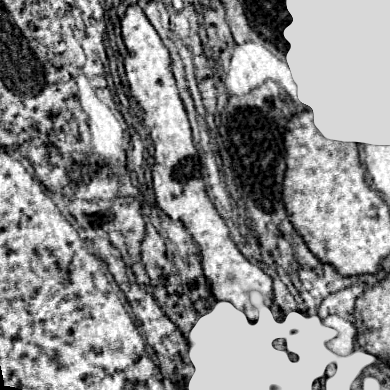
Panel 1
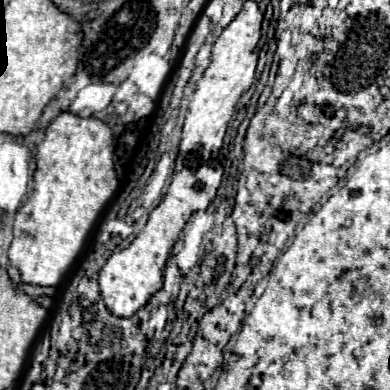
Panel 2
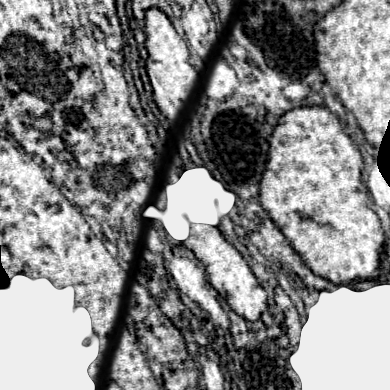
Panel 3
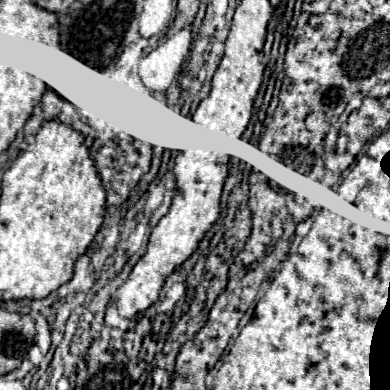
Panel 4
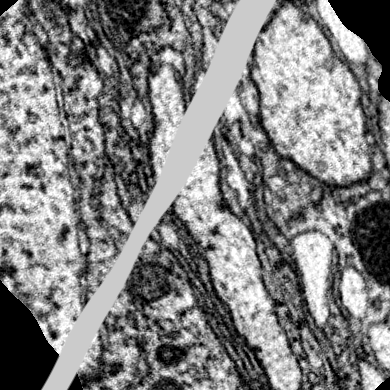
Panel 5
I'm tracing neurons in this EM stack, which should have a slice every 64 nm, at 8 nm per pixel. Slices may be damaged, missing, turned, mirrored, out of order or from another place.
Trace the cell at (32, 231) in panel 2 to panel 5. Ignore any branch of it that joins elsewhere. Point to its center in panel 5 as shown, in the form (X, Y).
(311, 110)

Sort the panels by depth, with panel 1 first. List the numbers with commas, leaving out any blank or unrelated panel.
1, 2, 3, 4, 5

